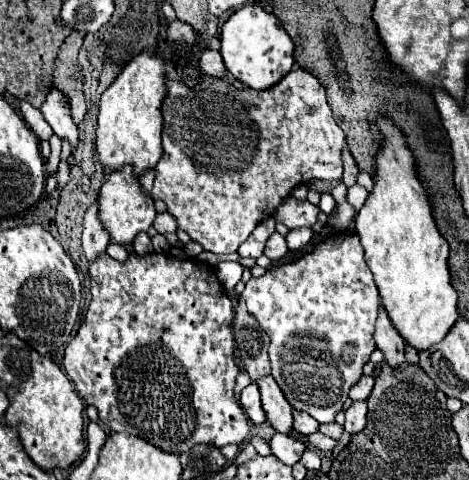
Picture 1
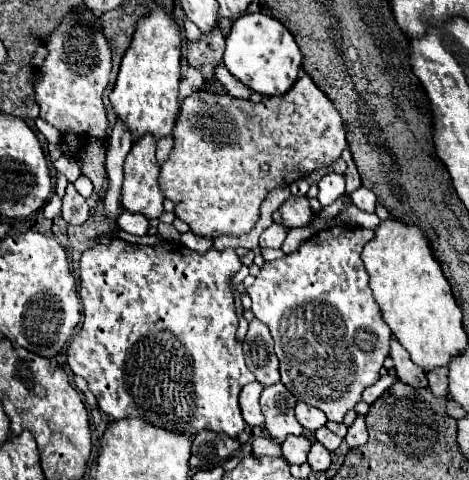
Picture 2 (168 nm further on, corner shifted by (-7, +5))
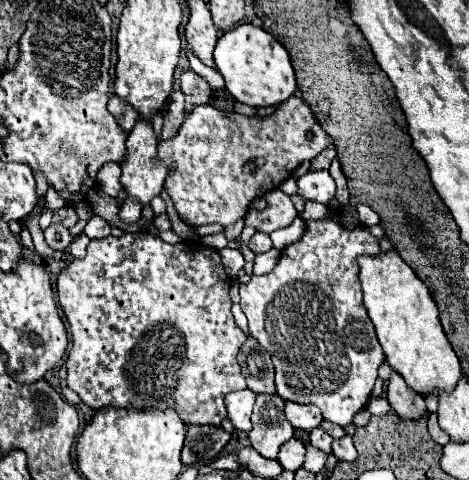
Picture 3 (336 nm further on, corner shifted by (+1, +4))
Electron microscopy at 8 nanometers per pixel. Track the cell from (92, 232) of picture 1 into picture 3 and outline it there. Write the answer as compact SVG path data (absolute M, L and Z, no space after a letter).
M116 95L108 103L108 111L118 119L118 123L120 123L120 127L124 127L124 131L130 131L134 127L134 123L138 121L138 113L134 111L134 107L128 101L118 99Z

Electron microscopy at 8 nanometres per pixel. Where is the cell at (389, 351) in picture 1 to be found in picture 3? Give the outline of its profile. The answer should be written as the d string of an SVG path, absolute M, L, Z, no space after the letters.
M396 371L392 373L388 387L386 387L386 397L390 407L398 413L398 417L412 421L412 419L420 419L426 415L426 403L424 399L420 399L420 395L412 395L412 391L408 391L408 387L404 387L404 379L400 379L400 375L396 375Z

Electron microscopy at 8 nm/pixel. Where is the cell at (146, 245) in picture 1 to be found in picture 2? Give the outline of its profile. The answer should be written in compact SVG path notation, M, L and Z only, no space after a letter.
M122 212L118 218L118 228L128 232L128 234L136 234L136 236L146 236L148 234L148 220L142 214L130 214L130 212Z

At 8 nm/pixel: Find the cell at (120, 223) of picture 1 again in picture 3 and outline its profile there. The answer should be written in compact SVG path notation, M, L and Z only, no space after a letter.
M140 117L136 121L136 125L132 127L132 131L128 135L128 141L126 141L126 161L122 163L120 183L128 191L128 195L140 199L140 203L146 205L152 197L160 195L166 175L168 175L168 167L158 157L158 137L156 137L150 121Z

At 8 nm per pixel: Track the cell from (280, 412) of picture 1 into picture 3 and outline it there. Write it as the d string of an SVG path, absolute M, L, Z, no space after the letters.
M258 395L252 413L250 445L266 459L276 459L280 447L292 439L294 429L284 415L284 401L278 395Z

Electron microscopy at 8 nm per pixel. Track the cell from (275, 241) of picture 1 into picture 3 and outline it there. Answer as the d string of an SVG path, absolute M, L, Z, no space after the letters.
M256 233L256 235L250 239L248 247L250 247L254 253L266 253L266 251L272 249L272 241L270 241L270 237L268 237L266 233Z

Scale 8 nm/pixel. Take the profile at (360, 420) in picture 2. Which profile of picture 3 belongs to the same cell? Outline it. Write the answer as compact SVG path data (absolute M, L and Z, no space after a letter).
M346 435L342 439L334 439L332 443L332 453L338 461L356 461L356 449L354 449L354 443L352 443L352 437Z

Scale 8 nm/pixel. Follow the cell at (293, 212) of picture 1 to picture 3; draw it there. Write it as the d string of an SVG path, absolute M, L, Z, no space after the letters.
M272 189L266 195L266 209L256 211L256 209L248 209L244 221L246 225L262 231L262 233L272 233L276 229L288 227L296 217L298 211L292 205L290 197L286 193L282 193L280 189Z

